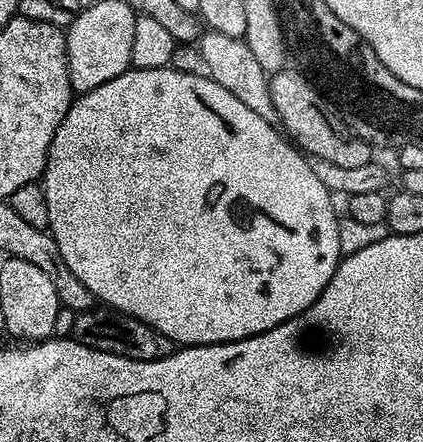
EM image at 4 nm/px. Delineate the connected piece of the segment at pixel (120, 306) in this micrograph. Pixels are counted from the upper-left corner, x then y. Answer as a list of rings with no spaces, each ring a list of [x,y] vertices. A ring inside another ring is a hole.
[[[170,66],[130,69],[107,81],[107,85],[99,85],[99,89],[78,94],[70,103],[69,112],[49,146],[43,186],[49,214],[47,230],[55,245],[59,245],[59,253],[63,253],[67,269],[83,281],[94,300],[101,299],[97,301],[104,306],[159,329],[163,337],[171,337],[174,345],[202,347],[204,343],[234,343],[283,325],[288,319],[306,311],[321,296],[343,258],[339,249],[339,211],[337,215],[333,208],[334,196],[325,188],[323,181],[311,173],[309,159],[274,124],[263,121],[263,117],[247,109],[239,97],[227,93],[223,85],[201,73],[174,71]],[[125,147],[185,147],[185,151],[165,155],[161,163],[157,163],[157,159],[145,159],[145,187],[137,187],[137,195],[133,195],[133,231],[125,231],[125,199],[121,199],[121,211],[117,211],[117,183],[125,187]]]

